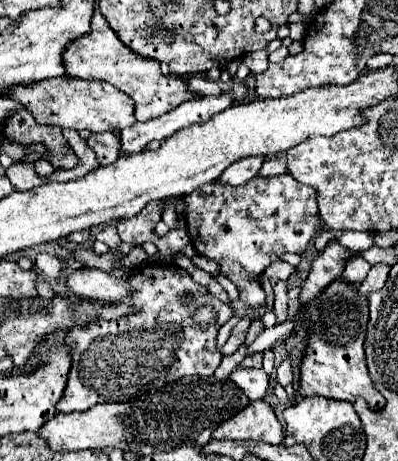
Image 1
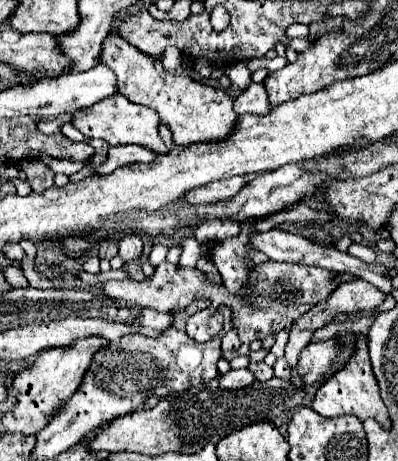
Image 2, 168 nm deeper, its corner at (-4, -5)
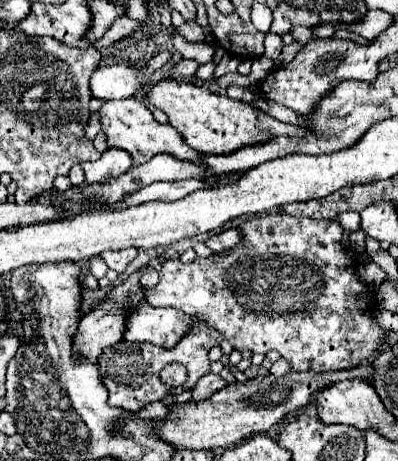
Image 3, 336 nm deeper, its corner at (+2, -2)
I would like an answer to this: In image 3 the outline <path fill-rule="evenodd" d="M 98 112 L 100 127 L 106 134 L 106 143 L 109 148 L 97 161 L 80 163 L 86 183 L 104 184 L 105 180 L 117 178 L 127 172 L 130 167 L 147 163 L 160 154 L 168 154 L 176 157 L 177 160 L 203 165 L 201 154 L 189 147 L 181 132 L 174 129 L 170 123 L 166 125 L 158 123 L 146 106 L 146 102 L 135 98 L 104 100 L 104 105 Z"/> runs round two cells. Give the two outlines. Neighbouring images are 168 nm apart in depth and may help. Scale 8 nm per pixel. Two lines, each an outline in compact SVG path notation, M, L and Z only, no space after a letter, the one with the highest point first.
M135 98L104 100L100 108L99 122L101 130L106 134L106 143L109 148L122 149L129 153L134 166L147 163L153 157L160 154L168 154L177 160L191 162L202 166L201 154L185 143L185 138L180 131L174 129L170 123L162 125L153 117L152 112L146 106L146 102Z
M108 148L97 161L80 163L80 166L83 168L86 183L94 185L104 184L109 178L119 177L130 167L134 167L134 164L126 151Z

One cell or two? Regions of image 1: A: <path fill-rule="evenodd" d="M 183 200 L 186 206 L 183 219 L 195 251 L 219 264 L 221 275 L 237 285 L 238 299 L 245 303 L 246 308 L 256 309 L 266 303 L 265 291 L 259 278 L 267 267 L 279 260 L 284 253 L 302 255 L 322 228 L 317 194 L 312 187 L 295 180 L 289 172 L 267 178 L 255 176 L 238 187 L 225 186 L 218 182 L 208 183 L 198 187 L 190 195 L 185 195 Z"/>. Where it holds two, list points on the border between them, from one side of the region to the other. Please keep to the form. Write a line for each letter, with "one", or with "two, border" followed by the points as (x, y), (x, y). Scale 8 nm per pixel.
A: one

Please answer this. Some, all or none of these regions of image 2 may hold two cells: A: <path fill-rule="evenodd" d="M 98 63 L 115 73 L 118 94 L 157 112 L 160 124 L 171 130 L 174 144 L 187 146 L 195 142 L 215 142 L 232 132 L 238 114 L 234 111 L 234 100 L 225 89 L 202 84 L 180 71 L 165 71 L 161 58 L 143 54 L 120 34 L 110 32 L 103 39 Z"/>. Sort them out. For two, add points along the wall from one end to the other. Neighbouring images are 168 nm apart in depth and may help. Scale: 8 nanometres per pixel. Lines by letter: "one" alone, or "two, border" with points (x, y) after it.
A: one

